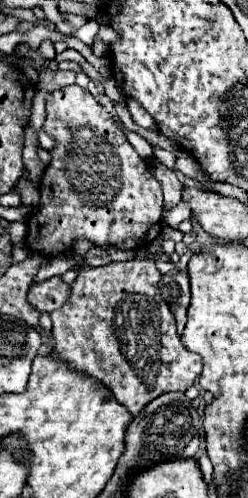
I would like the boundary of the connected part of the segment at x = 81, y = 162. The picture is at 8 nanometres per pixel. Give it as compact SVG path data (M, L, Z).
M69 85L53 93L53 101L47 103L45 133L57 139L57 147L51 151L51 163L41 179L41 205L29 219L27 247L41 255L53 257L71 249L79 237L89 239L95 247L119 247L119 249L143 249L161 233L163 193L159 181L153 177L149 161L141 159L123 131L117 127L109 111L95 101L95 97L77 87Z

